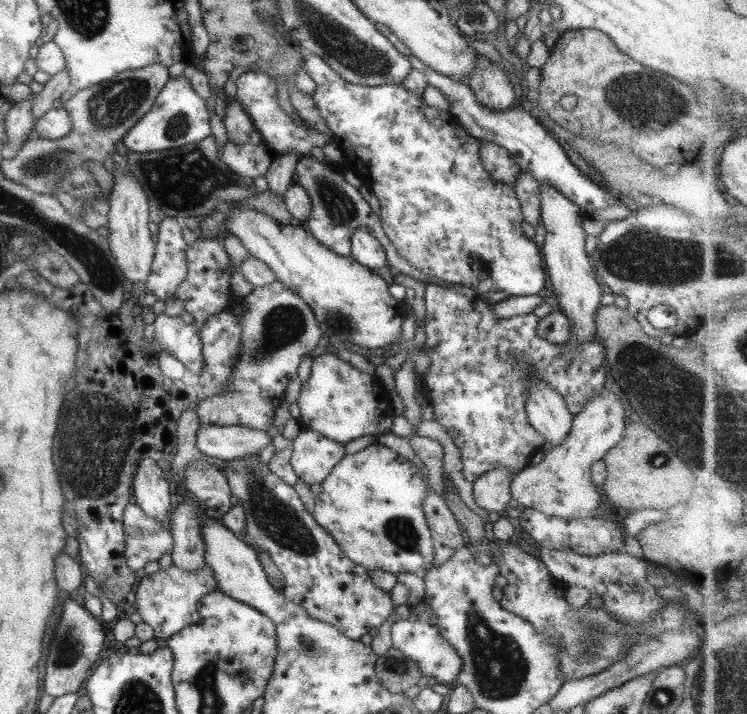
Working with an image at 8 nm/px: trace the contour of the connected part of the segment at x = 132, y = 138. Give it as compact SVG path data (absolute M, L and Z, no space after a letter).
M183 75L169 78L155 97L153 106L127 131L121 142L127 150L141 154L199 142L211 135L209 116L205 101L191 89L189 81Z

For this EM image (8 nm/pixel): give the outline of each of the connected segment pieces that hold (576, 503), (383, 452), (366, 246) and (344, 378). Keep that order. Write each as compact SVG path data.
M606 389L596 394L573 416L569 434L559 446L546 452L541 462L535 466L528 465L514 474L509 483L511 498L515 499L518 505L555 518L593 518L601 502L601 492L595 490L590 480L590 467L596 465L610 449L618 445L627 424L625 420L627 419L619 397Z
M374 443L355 454L347 454L335 463L329 475L320 483L321 492L314 498L313 520L333 537L342 554L366 571L381 569L397 574L422 574L434 556L431 533L422 504L426 495L423 472L410 461L385 446Z
M359 227L351 233L350 256L371 270L377 270L386 263L384 248L365 227Z
M329 351L320 353L319 356L312 359L309 376L305 382L301 383L295 403L299 408L297 421L301 430L321 434L324 438L329 438L341 445L366 435L389 433L390 426L395 419L387 391L378 379L374 375L355 369L348 362L339 359L336 354Z

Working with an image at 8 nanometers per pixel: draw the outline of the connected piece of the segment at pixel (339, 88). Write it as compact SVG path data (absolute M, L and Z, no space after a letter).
M307 54L303 70L311 78L311 81L315 83L315 88L310 94L310 99L314 102L318 115L332 132L334 143L336 143L342 152L345 162L362 185L365 188L369 188L373 196L377 198L379 202L379 218L384 235L389 239L389 242L395 247L396 253L404 261L407 261L413 268L419 269L434 281L446 285L460 284L461 286L472 288L479 293L501 291L511 296L539 295L539 291L543 288L543 284L545 284L546 276L541 252L539 251L539 247L527 239L521 232L520 227L523 215L512 186L494 181L482 167L478 150L480 142L483 140L477 140L468 132L465 132L465 129L449 111L437 110L434 107L427 106L420 96L409 94L402 84L383 84L379 86L351 84L351 82L341 79L339 74L331 71L331 68L327 67L322 58L314 54Z

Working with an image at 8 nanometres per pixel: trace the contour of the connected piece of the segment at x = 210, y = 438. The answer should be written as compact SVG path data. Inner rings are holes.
M243 426L199 427L195 434L195 444L199 453L225 461L257 455L271 442L270 432Z

